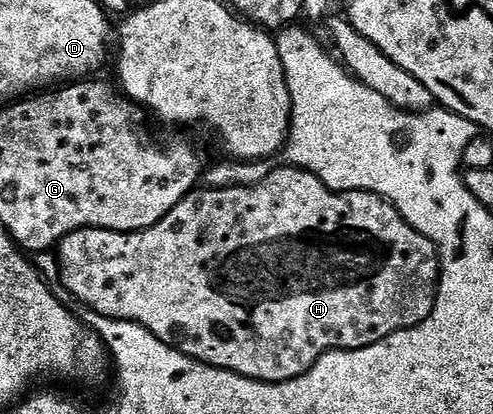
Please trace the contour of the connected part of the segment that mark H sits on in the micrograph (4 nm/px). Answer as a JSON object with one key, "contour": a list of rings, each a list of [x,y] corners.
{"contour":[[[298,167],[282,168],[273,170],[268,177],[261,178],[256,185],[235,185],[232,189],[223,189],[224,187],[199,187],[196,193],[191,193],[191,191],[184,192],[181,203],[177,203],[177,207],[173,207],[173,211],[169,211],[169,215],[165,215],[165,219],[161,219],[153,227],[142,229],[140,233],[118,233],[108,229],[90,230],[89,244],[83,248],[83,298],[85,299],[83,305],[90,312],[98,313],[101,317],[110,317],[120,321],[133,321],[141,327],[153,331],[153,335],[157,335],[157,339],[161,339],[161,343],[173,347],[176,354],[183,356],[184,353],[185,356],[192,357],[193,360],[200,361],[203,365],[212,365],[215,368],[212,370],[222,371],[224,374],[244,377],[245,379],[253,379],[254,381],[273,383],[274,385],[285,383],[286,381],[298,381],[301,375],[305,375],[305,371],[309,371],[314,367],[317,359],[321,359],[321,355],[325,355],[329,351],[369,347],[397,331],[420,325],[433,311],[435,297],[439,294],[439,251],[435,248],[433,242],[425,235],[418,233],[384,197],[379,197],[376,193],[370,193],[364,189],[349,191],[348,193],[335,193],[329,187],[325,187],[325,183],[321,183],[321,179],[317,179],[317,175],[313,175],[309,171]]]}

